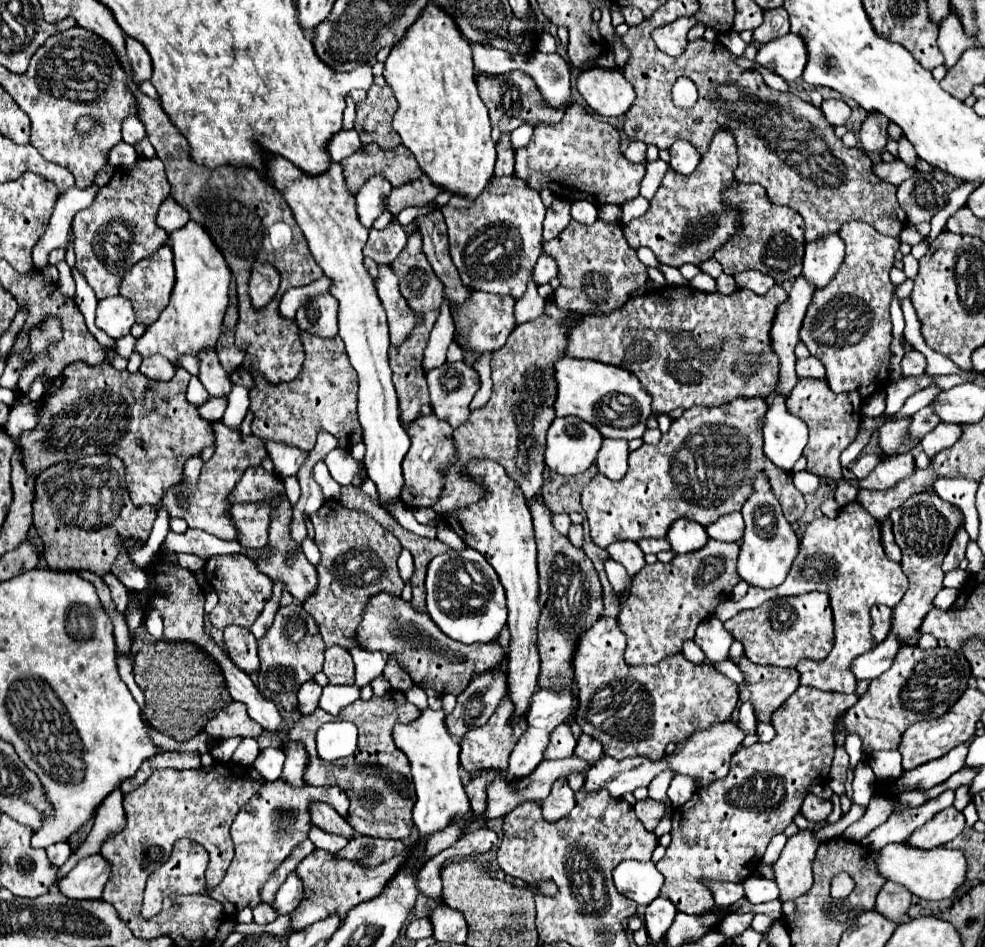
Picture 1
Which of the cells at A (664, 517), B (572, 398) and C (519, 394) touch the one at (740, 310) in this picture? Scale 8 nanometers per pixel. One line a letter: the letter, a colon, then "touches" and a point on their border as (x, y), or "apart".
A: touches (727, 402)
B: touches (622, 368)
C: touches (565, 332)

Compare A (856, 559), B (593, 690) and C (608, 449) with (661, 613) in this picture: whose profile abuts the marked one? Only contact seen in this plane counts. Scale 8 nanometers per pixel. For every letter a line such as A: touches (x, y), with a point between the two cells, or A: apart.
A: touches (719, 604)
B: touches (641, 664)
C: apart

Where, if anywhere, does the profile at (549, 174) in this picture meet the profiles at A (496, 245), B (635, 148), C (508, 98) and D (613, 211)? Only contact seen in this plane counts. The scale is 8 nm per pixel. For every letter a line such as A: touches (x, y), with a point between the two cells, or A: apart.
A: touches (526, 183)
B: touches (630, 161)
C: touches (542, 123)
D: touches (610, 203)

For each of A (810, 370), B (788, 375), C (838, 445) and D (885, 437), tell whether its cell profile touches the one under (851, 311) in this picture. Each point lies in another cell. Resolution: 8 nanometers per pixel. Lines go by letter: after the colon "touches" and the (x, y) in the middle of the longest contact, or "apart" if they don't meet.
A: touches (820, 362)
B: touches (804, 315)
C: touches (843, 392)
D: apart

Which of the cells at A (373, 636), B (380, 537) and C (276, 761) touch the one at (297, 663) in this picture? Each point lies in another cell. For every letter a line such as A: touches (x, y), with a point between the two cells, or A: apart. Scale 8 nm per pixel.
A: apart
B: touches (315, 623)
C: apart

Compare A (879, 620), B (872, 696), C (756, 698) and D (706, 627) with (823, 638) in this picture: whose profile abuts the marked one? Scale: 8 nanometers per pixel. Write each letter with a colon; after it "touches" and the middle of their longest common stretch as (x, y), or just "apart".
A: apart
B: apart
C: touches (767, 664)
D: touches (727, 631)

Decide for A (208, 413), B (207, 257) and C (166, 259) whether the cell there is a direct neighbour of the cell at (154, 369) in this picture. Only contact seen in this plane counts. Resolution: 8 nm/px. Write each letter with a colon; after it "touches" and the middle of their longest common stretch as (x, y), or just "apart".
A: apart
B: touches (162, 356)
C: apart

